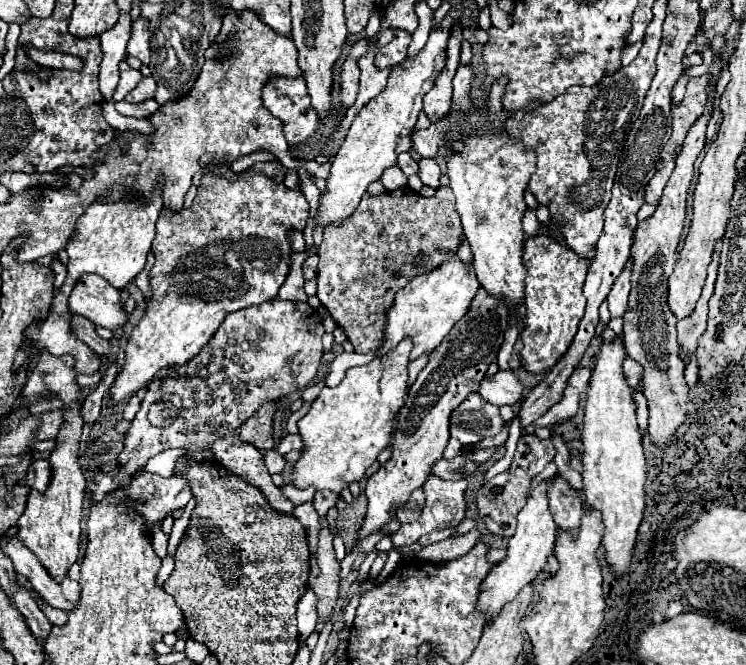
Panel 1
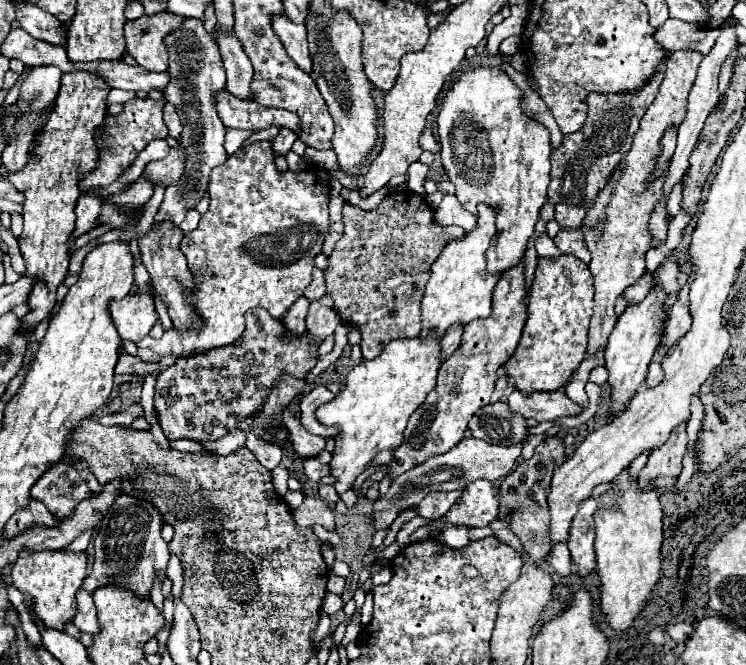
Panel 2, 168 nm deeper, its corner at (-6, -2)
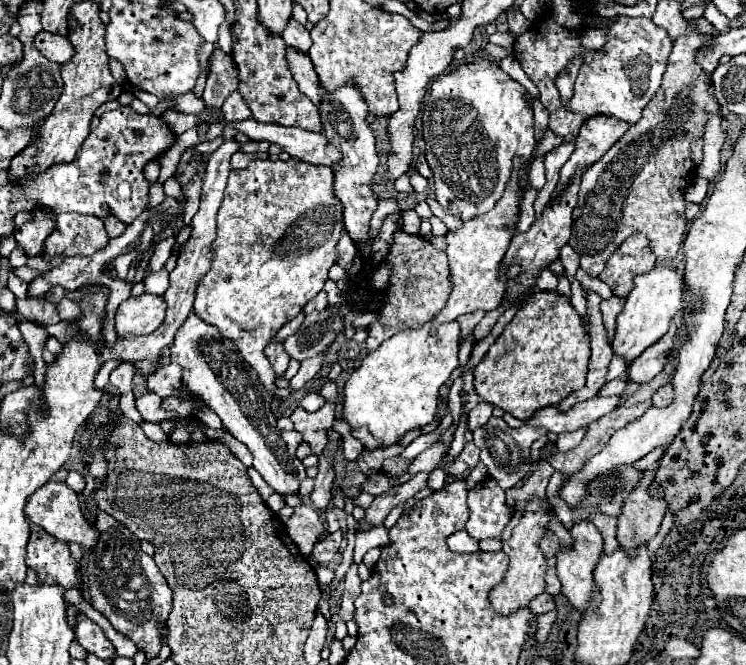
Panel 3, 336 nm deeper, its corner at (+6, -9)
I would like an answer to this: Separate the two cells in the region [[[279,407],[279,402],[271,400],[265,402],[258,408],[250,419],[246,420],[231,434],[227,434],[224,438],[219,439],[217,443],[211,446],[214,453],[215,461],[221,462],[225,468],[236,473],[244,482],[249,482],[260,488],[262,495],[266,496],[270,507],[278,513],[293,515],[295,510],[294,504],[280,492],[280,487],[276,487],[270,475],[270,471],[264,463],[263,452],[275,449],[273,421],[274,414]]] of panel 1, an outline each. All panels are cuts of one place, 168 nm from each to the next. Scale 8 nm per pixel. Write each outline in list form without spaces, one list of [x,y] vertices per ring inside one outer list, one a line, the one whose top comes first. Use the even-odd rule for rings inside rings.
[[[271,400],[258,408],[250,419],[237,428],[240,439],[253,444],[258,451],[267,452],[275,449],[273,421],[274,414],[279,407],[279,402]]]
[[[237,431],[219,439],[211,446],[211,451],[215,461],[221,462],[225,468],[236,473],[242,481],[260,488],[273,510],[293,515],[295,506],[280,492],[280,487],[276,487],[272,482],[270,471],[264,463],[263,452],[240,439]]]

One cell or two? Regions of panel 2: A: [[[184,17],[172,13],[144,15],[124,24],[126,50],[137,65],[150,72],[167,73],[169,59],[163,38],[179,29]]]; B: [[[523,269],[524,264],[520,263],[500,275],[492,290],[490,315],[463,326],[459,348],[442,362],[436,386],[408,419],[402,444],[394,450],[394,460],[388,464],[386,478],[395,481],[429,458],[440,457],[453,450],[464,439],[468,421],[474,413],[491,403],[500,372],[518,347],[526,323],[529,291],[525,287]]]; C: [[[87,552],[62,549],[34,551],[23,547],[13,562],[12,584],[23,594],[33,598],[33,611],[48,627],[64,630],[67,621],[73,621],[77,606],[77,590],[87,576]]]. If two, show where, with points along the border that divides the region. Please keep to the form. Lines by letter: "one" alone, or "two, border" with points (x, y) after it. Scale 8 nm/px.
A: one
B: one
C: one

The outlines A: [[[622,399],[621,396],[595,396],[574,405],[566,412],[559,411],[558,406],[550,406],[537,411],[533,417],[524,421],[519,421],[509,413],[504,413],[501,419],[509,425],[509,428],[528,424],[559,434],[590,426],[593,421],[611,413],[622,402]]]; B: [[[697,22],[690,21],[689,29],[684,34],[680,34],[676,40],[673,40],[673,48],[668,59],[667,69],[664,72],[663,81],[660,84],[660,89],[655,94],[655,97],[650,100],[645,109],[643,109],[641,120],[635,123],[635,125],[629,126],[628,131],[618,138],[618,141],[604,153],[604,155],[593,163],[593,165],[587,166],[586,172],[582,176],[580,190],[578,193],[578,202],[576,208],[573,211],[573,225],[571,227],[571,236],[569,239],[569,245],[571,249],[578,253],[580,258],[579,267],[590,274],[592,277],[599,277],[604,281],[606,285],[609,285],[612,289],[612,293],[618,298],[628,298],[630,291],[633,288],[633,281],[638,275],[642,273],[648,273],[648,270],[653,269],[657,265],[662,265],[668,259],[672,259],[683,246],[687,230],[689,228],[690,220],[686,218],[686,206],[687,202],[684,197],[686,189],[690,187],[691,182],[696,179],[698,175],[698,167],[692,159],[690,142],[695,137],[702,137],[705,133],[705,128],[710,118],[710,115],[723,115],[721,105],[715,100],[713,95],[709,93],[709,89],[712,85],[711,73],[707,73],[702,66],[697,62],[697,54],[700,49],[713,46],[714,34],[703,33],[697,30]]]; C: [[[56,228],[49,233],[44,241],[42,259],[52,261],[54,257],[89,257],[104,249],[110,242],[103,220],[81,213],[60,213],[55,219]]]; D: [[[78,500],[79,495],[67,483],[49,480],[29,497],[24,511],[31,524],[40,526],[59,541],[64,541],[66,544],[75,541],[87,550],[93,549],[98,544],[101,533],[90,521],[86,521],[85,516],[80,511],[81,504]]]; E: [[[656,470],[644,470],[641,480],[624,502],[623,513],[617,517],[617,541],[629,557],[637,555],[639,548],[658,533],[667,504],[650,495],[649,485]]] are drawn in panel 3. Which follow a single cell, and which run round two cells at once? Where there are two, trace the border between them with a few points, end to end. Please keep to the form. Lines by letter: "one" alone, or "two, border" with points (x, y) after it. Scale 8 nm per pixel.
A: one
B: two, border (658, 264), (647, 237), (642, 232), (634, 232), (607, 258), (598, 276)
C: one
D: one
E: one

